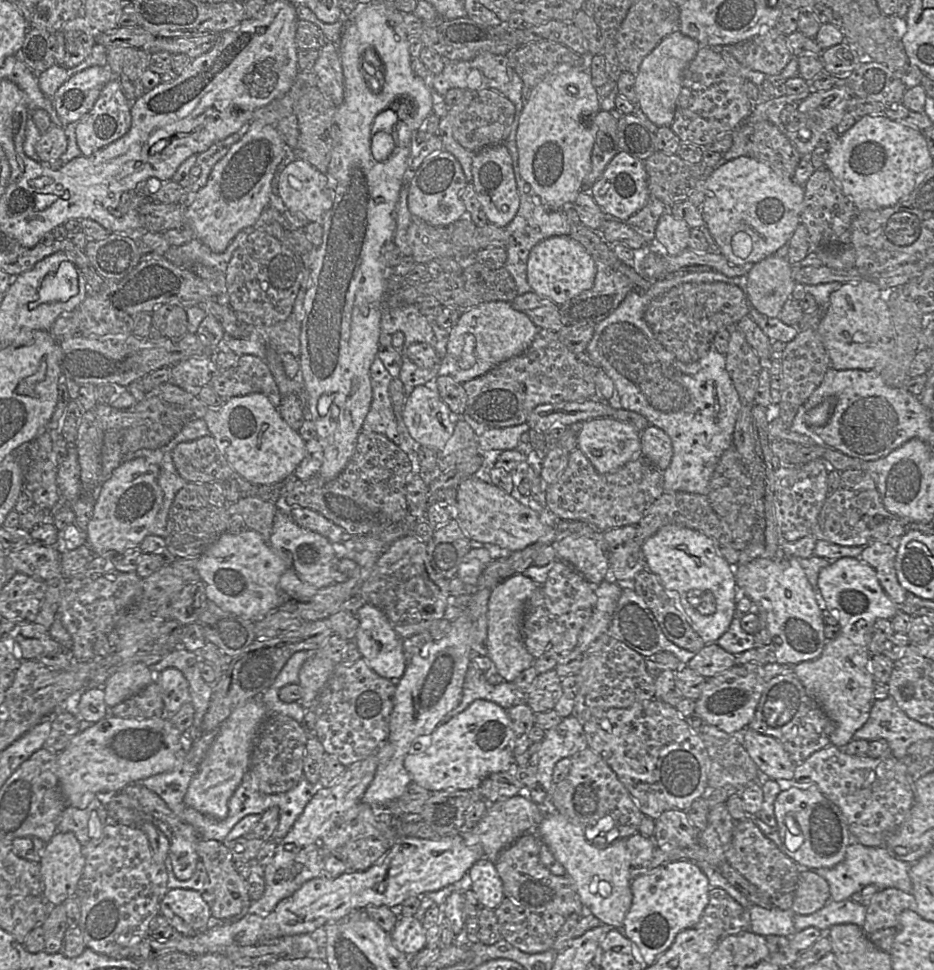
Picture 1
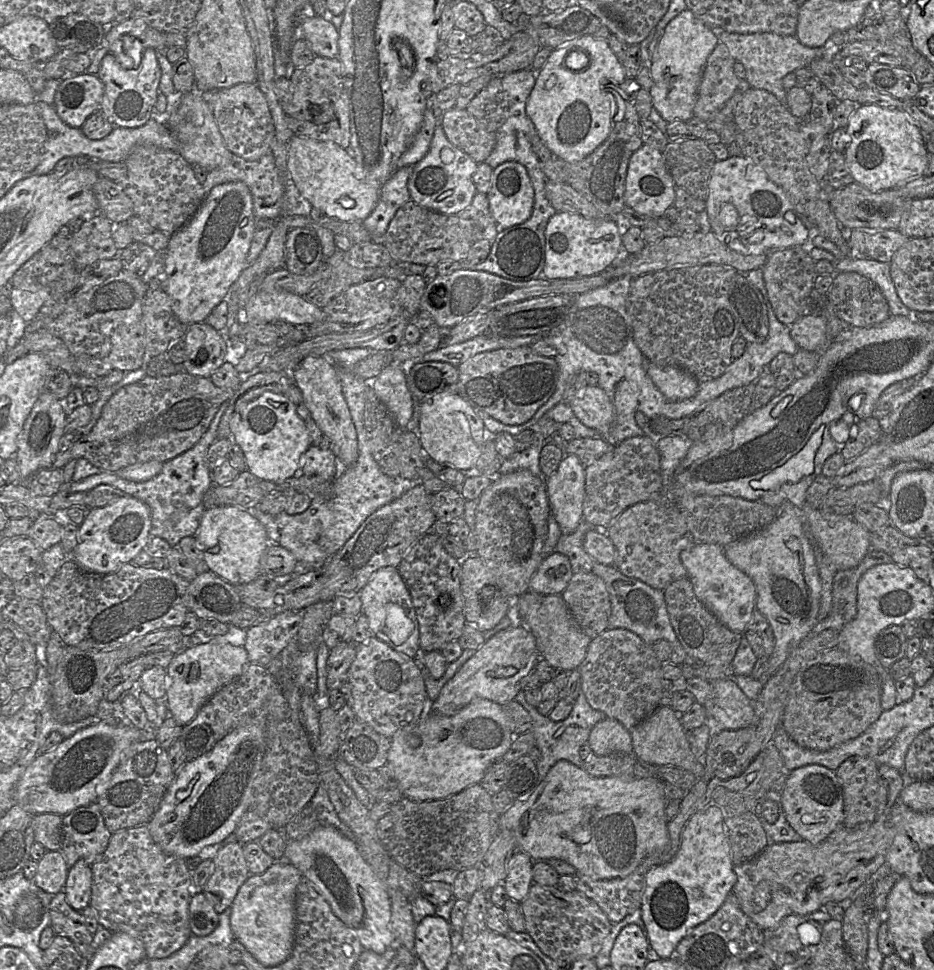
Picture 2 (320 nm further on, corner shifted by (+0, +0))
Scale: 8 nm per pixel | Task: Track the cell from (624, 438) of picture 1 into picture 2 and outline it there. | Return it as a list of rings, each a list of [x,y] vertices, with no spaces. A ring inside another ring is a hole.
[[[587,385],[569,405],[580,422],[596,430],[600,437],[609,432],[615,421],[615,408],[609,396],[599,386]]]

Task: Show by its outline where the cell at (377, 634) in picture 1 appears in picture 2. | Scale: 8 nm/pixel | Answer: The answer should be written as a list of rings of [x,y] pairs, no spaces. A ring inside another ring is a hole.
[[[387,566],[377,570],[359,591],[362,614],[369,622],[373,636],[395,651],[414,658],[419,649],[419,626],[410,592],[397,567]]]

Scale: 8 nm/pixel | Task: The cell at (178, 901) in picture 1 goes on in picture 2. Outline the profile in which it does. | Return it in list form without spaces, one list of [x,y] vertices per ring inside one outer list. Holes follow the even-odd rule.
[[[239,841],[221,847],[214,859],[214,872],[202,888],[214,910],[221,914],[231,907],[242,884],[250,876]]]

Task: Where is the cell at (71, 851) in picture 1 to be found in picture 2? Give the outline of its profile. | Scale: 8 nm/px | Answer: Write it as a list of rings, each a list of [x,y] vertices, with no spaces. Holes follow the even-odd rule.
[[[79,859],[68,871],[63,892],[68,904],[80,912],[90,905],[93,873],[91,866]]]

